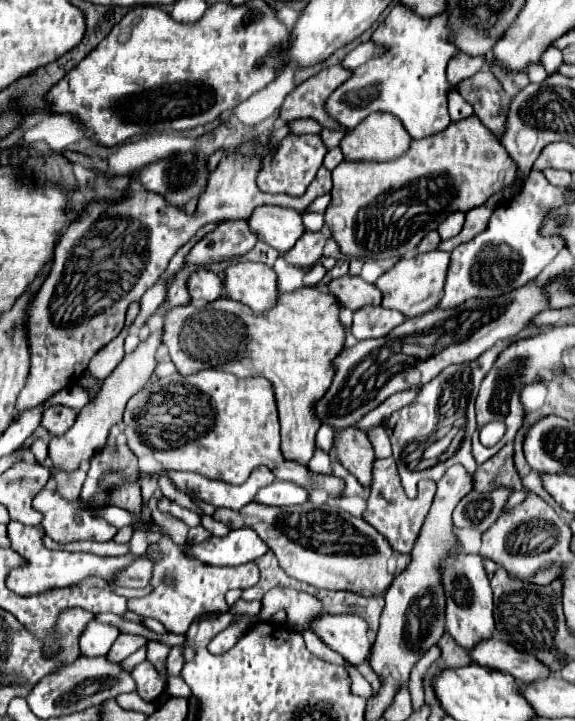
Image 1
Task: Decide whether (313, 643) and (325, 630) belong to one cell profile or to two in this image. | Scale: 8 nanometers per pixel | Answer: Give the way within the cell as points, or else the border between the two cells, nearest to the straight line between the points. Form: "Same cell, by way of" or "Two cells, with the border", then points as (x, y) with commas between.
Two cells, with the border (308, 627), (328, 648), (335, 650), (338, 656), (343, 657), (350, 664)

